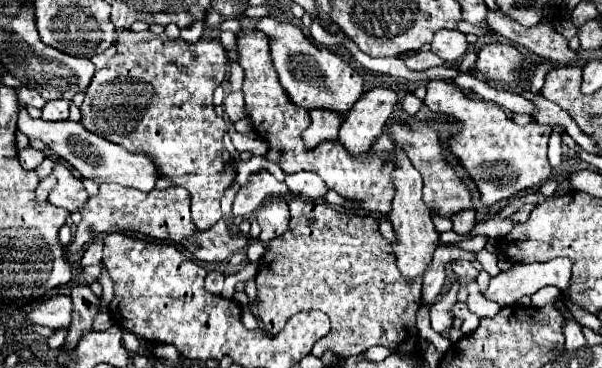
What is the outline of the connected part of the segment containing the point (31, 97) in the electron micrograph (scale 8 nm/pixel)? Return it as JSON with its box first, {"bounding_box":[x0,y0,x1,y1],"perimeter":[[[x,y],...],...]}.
{"bounding_box":[18,88,46,110],"perimeter":[[[20,88],[20,90],[18,90],[18,96],[20,96],[20,102],[22,102],[22,104],[32,106],[38,110],[42,110],[44,104],[46,104],[46,102],[40,98],[40,94],[38,94],[36,90],[32,90],[32,88],[30,88],[30,90],[28,90],[28,88]]]}

